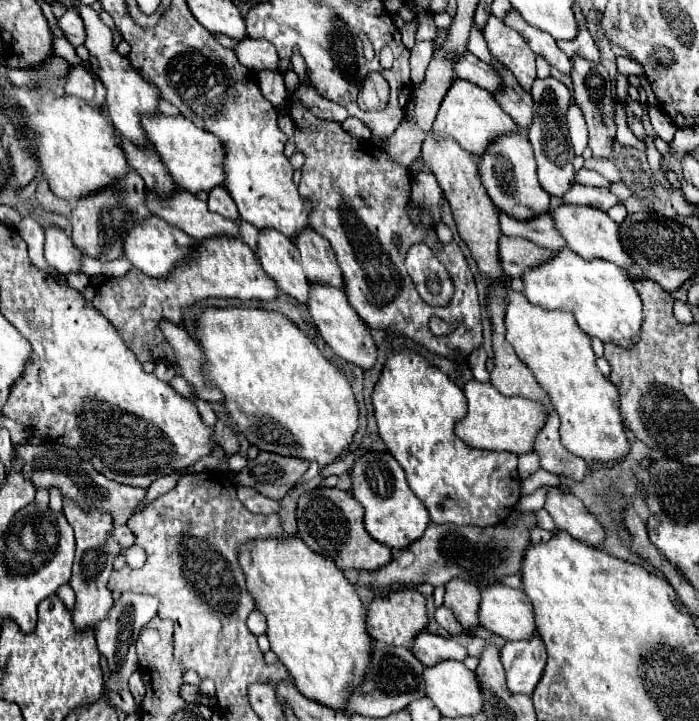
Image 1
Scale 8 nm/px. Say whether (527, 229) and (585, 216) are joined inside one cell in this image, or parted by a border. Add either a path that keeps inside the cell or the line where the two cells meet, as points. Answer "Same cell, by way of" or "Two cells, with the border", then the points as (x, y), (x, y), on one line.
Two cells, with the border (548, 214), (551, 216), (551, 219), (553, 220), (554, 228), (562, 235), (562, 238), (565, 240), (566, 246)

